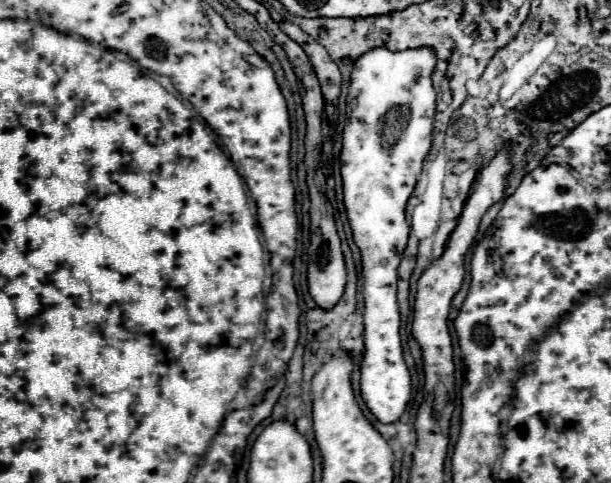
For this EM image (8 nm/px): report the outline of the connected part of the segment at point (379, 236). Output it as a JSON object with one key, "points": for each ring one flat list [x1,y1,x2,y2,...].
{"points":[[430,46,390,52,388,48,372,48,358,56,352,68,352,82,348,90,348,118,342,132,344,144,340,154,340,174,344,182,344,206,354,232,354,240,362,252,364,274,364,360,360,366,360,390,366,406,380,422,398,422,412,396,410,370,402,356,400,342,400,310,396,302,398,264,402,260,410,226,406,222,406,202,412,196,416,180,422,172,422,162,432,146,436,90,432,86,432,72,436,66,436,52]]}

